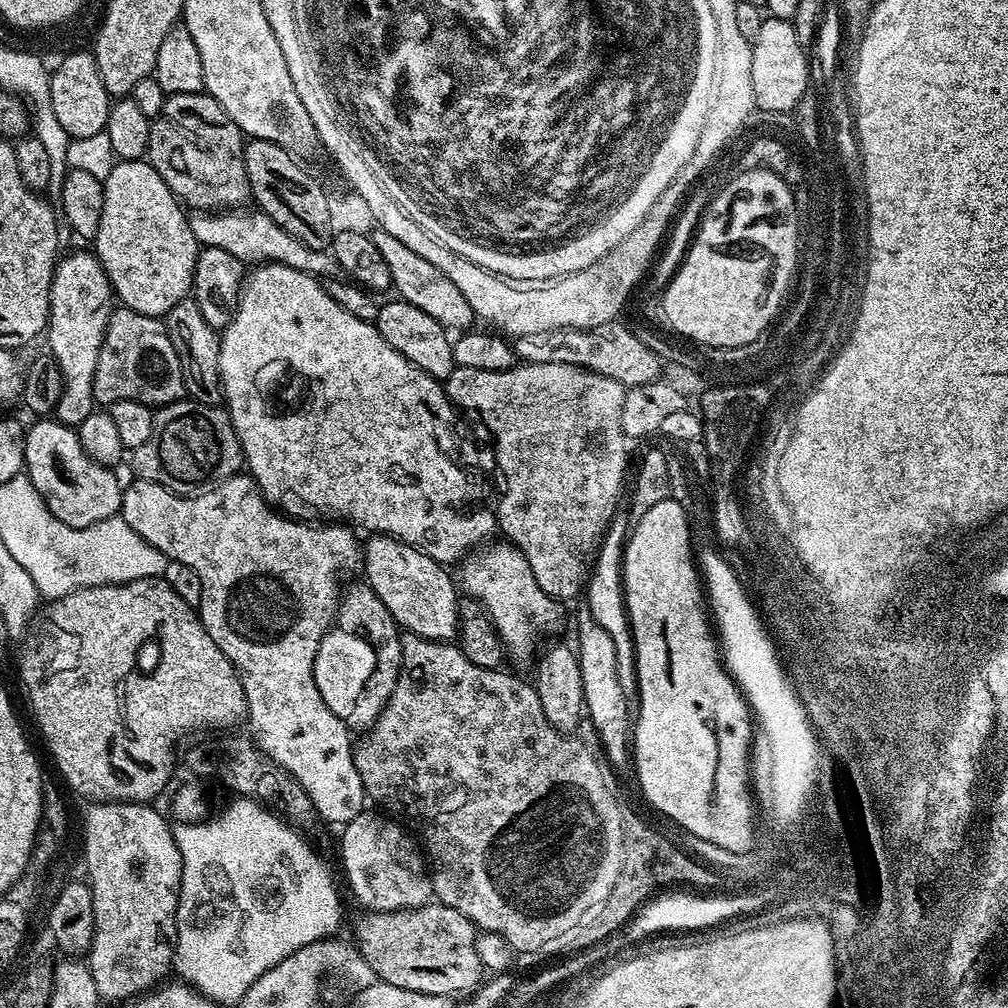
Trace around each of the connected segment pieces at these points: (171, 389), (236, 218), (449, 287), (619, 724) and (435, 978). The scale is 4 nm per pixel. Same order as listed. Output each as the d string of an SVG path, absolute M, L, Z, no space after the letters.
M123 306L117 307L112 313L104 335L103 351L106 354L98 358L96 381L94 382L97 405L108 406L113 400L127 398L146 405L151 405L152 400L157 400L155 403L163 406L169 403L170 398L181 395L184 388L184 371L180 365L174 342L168 337L163 319L147 316L141 312L133 312L132 309Z
M232 206L227 210L196 210L189 215L190 230L194 230L194 238L197 244L209 248L210 246L218 246L218 250L226 250L226 254L234 254L234 258L245 262L271 262L273 264L285 264L294 270L302 270L307 276L317 278L336 278L341 275L340 264L334 259L331 251L325 249L314 249L310 245L304 244L298 237L292 236L283 229L278 222L267 216L261 210L253 210L254 212L243 212L242 209L236 208L240 206Z
M376 230L371 233L371 238L374 246L378 246L378 254L382 254L386 266L390 266L392 288L400 291L397 292L399 299L410 302L418 306L418 310L430 314L430 318L438 321L445 330L453 328L454 333L460 334L473 327L472 320L477 319L477 314L470 308L470 303L466 302L466 294L462 294L462 290L458 290L458 286L454 286L454 282L446 278L446 274L442 274L438 266L426 262L426 258L418 258L414 250L409 250L392 234Z
M585 611L583 615L576 620L575 643L578 645L582 670L586 716L589 721L592 719L592 724L600 735L600 744L608 755L607 763L619 770L630 760L630 709L626 694L622 694L622 686L618 683L618 654L614 650L614 638L610 638L610 634L606 634L606 630L598 626L592 612Z
M429 902L423 904L421 908L410 908L402 912L368 912L356 924L356 937L355 943L360 949L360 954L363 956L364 961L376 971L376 980L389 984L390 986L402 986L406 990L414 990L422 994L430 994L431 996L446 996L449 998L455 997L455 992L471 993L473 989L481 983L482 969L480 966L480 959L478 958L478 950L476 949L476 937L478 929L472 921L468 920L458 910L454 910L450 906L439 902Z

